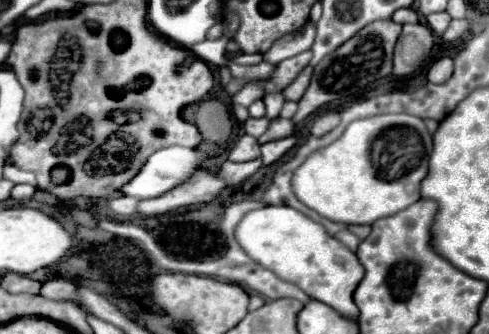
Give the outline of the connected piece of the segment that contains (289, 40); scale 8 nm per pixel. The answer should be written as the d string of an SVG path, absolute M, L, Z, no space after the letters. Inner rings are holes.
M309 20L299 32L287 34L281 40L277 40L273 44L273 48L267 52L267 62L279 64L285 58L291 58L291 56L295 56L299 52L311 50L313 40L315 40L315 24Z

